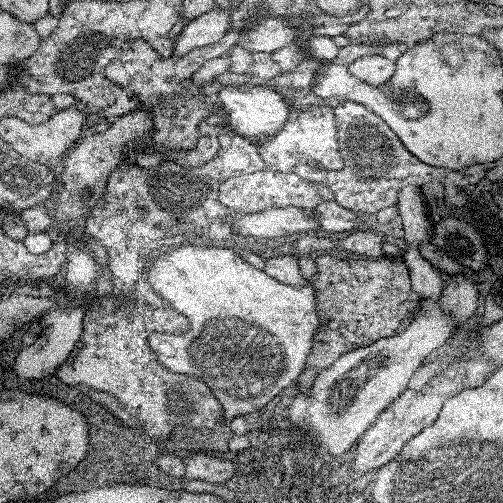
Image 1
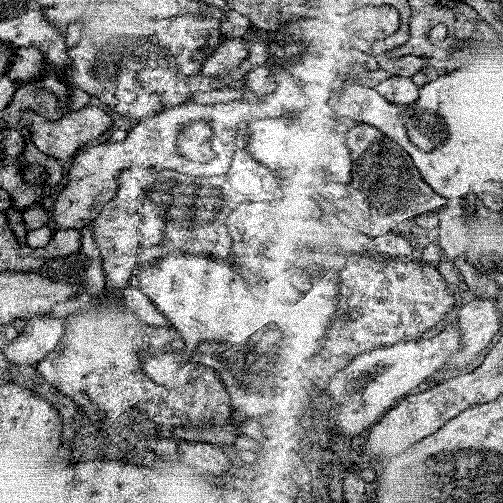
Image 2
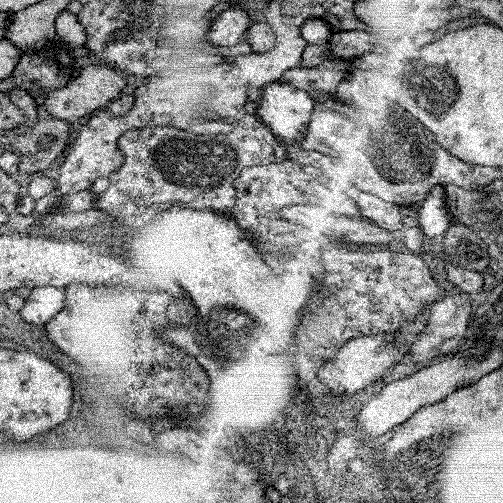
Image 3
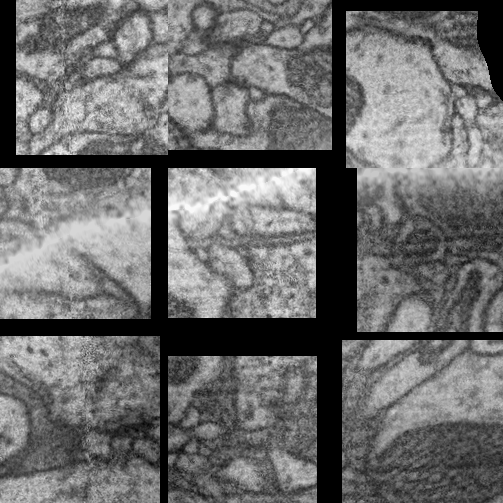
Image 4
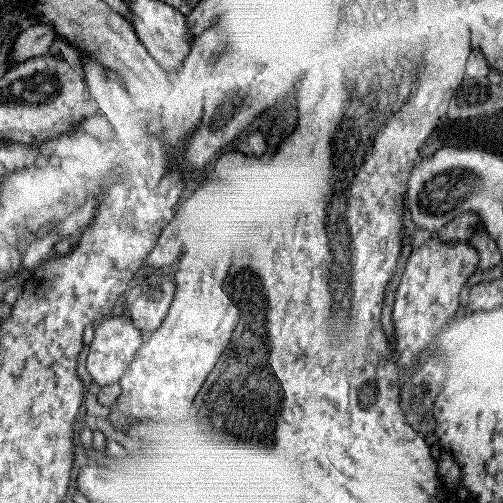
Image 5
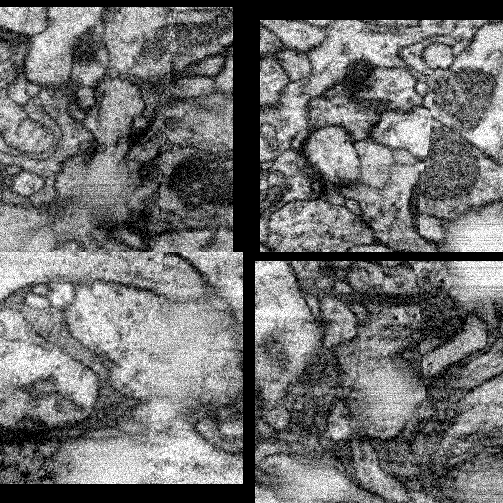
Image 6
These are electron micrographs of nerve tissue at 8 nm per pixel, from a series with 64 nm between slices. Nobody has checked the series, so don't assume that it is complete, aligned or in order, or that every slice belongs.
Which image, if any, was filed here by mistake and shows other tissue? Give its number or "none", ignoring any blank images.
5

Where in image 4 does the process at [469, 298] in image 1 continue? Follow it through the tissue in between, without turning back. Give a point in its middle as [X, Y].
[410, 326]

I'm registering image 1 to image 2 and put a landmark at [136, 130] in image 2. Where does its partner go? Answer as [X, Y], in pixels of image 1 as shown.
[120, 124]

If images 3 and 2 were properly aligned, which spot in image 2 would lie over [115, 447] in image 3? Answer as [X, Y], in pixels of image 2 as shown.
[139, 462]

